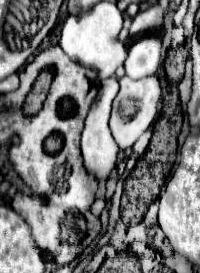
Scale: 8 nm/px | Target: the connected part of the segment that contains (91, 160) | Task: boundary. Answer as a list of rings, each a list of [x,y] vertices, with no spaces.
[[[115,78],[105,80],[99,96],[95,98],[91,112],[85,120],[85,130],[81,134],[81,152],[85,168],[97,180],[107,180],[109,172],[115,168],[119,146],[115,144],[109,130],[111,102],[119,92],[119,82]]]

